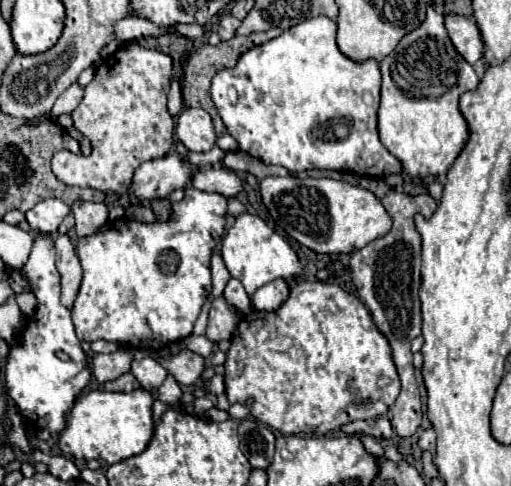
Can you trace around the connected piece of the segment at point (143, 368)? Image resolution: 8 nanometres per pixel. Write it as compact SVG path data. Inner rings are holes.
M149 356L141 358L141 360L133 360L131 374L139 380L143 390L149 390L153 394L159 390L159 386L167 378L167 370L161 364L157 364L153 358L149 358Z

